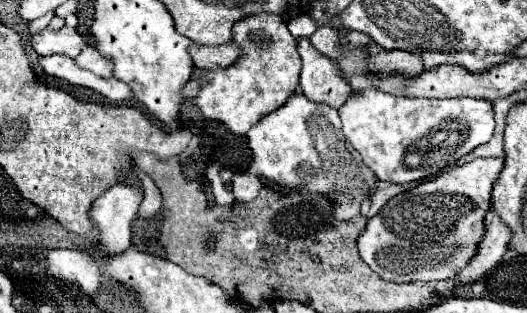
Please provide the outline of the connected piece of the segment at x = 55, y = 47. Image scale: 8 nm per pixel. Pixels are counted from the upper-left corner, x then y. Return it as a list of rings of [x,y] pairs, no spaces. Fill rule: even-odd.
[[[66,25],[62,29],[44,27],[40,33],[32,37],[32,47],[40,57],[52,53],[66,53],[74,59],[86,45],[88,45],[86,37],[82,37],[76,29]]]

